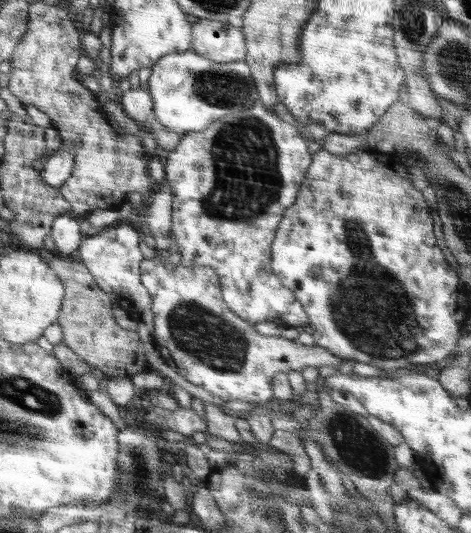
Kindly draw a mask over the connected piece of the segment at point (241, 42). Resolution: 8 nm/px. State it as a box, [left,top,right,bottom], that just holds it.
[192,18,246,63]

